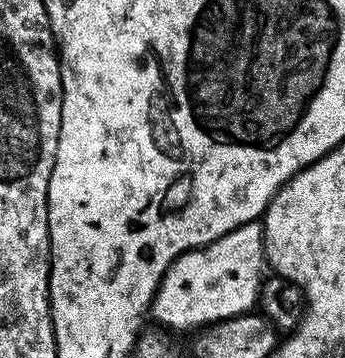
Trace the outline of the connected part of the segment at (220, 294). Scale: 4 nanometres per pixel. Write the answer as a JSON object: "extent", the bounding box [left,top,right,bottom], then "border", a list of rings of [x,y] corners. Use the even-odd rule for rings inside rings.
{"extent":[150,221,265,331],"border":[[[258,221],[246,222],[216,242],[182,254],[168,268],[163,283],[155,293],[150,313],[153,318],[155,314],[159,321],[156,323],[160,327],[172,331],[194,331],[196,328],[210,326],[213,322],[233,318],[237,314],[246,314],[256,305],[265,278],[263,270],[265,271],[263,227]]]}

